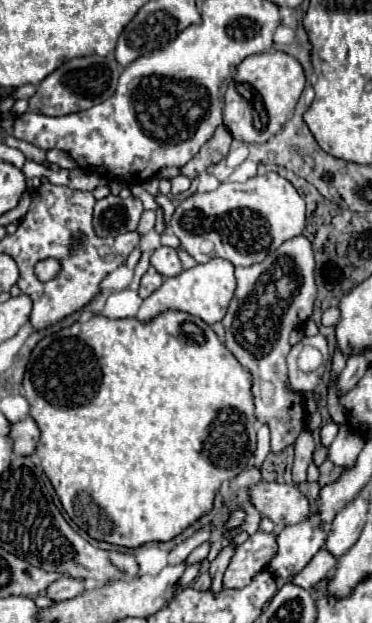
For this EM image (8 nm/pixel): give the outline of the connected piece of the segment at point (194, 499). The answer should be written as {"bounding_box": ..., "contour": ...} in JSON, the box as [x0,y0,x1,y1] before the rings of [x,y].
{"bounding_box":[24,310,258,548],"contour":[[[168,310],[158,314],[152,322],[142,324],[136,318],[108,320],[106,316],[92,316],[88,322],[76,322],[70,328],[62,328],[48,334],[30,354],[30,362],[24,374],[24,396],[30,402],[32,418],[40,428],[40,442],[36,454],[42,460],[44,474],[52,482],[66,514],[84,530],[90,538],[98,542],[108,542],[124,548],[140,548],[148,542],[170,542],[180,536],[190,524],[206,516],[212,506],[222,482],[236,478],[250,466],[250,458],[256,452],[256,430],[258,420],[254,416],[254,396],[252,396],[252,376],[234,358],[232,352],[218,340],[214,330],[196,316],[186,312]]]}

